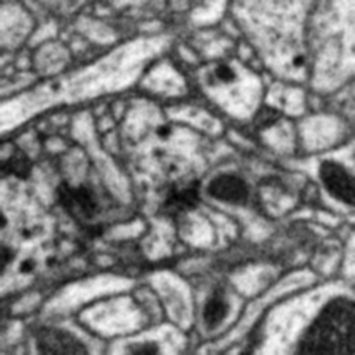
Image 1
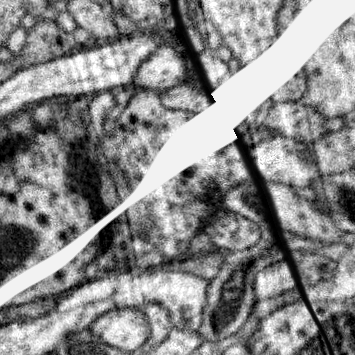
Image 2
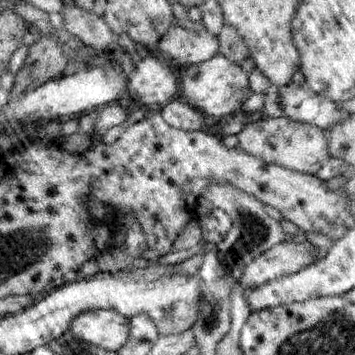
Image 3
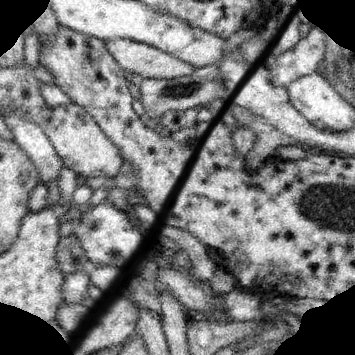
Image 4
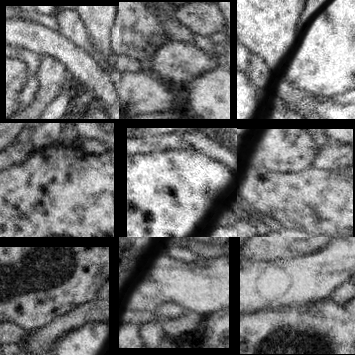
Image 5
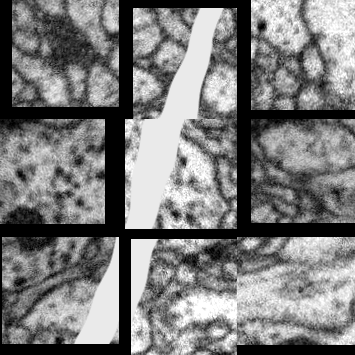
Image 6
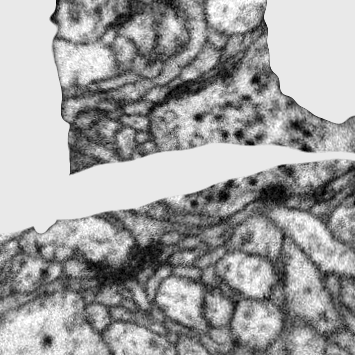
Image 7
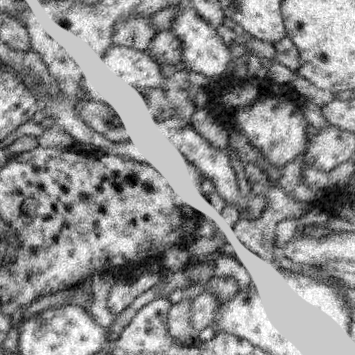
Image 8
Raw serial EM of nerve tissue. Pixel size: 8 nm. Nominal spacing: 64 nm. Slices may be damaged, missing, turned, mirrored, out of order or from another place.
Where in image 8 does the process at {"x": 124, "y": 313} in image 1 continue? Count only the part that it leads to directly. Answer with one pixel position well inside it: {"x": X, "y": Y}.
{"x": 58, "y": 338}

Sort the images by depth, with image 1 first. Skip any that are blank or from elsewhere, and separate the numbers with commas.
1, 2, 3, 4, 5, 6, 7, 8

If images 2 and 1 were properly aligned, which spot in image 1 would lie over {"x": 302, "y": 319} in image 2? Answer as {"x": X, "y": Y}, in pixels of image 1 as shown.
{"x": 290, "y": 317}

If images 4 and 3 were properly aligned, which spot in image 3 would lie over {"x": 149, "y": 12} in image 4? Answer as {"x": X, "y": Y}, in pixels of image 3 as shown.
{"x": 322, "y": 297}

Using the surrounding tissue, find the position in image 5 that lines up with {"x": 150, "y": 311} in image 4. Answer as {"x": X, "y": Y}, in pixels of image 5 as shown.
{"x": 110, "y": 60}

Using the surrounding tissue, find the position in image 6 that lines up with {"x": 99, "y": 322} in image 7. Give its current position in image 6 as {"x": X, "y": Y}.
{"x": 305, "y": 53}

